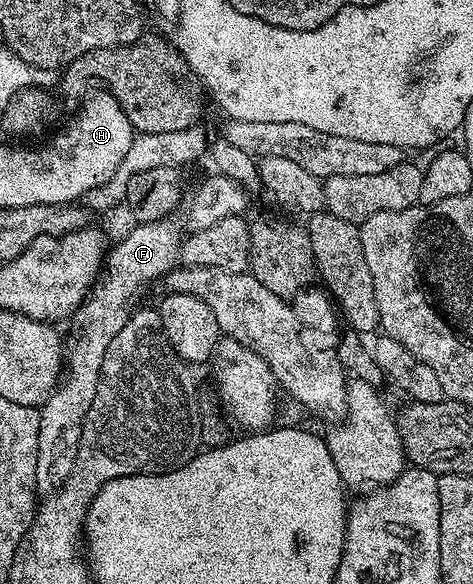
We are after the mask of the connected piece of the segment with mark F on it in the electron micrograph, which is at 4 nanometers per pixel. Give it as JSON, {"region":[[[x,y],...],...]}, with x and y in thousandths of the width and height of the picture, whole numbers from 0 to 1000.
{"region":[[[364,368],[357,372],[342,372],[330,378],[307,378],[288,384],[285,392],[277,392],[252,414],[233,421],[226,445],[218,449],[218,466],[211,467],[207,481],[201,490],[192,495],[192,500],[184,503],[182,515],[159,531],[154,541],[148,545],[146,555],[150,555],[150,579],[144,575],[137,584],[137,630],[127,644],[123,659],[116,661],[112,671],[99,678],[99,685],[91,688],[82,700],[82,743],[78,745],[78,813],[74,815],[74,842],[82,848],[106,848],[118,844],[133,829],[137,820],[146,817],[154,803],[154,793],[163,789],[163,772],[167,771],[167,760],[171,759],[171,738],[180,731],[180,717],[188,711],[188,697],[197,690],[197,676],[205,676],[205,656],[209,654],[209,637],[214,635],[214,622],[222,615],[222,601],[230,601],[230,587],[239,580],[239,574],[247,574],[247,567],[256,567],[256,560],[264,560],[273,541],[273,527],[268,522],[277,521],[285,507],[294,502],[294,493],[300,491],[309,481],[328,481],[342,476],[347,471],[362,466],[364,461],[372,459],[374,449],[378,447],[378,425],[387,421],[391,411],[391,378],[385,370]]]}

